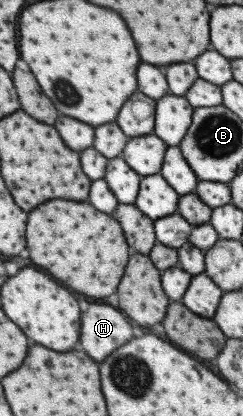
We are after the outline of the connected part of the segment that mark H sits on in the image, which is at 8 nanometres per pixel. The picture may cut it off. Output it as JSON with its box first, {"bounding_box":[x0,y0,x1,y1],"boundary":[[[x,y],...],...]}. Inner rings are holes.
{"bounding_box":[79,304,131,362],"boundary":[[[89,304],[81,314],[79,346],[89,358],[101,362],[131,338],[131,330],[127,318],[115,308],[107,304]]]}

